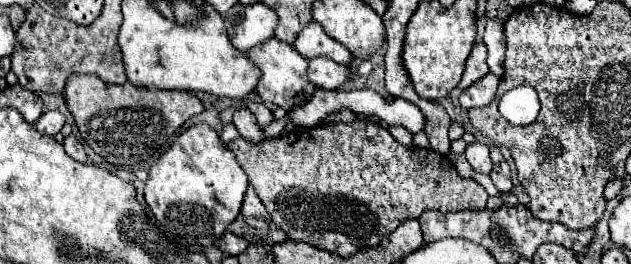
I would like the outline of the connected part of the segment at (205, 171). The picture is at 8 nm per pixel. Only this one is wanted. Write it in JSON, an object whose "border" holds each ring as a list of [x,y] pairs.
{"border":[[[197,123],[183,131],[169,151],[153,163],[143,195],[151,213],[173,237],[185,239],[189,245],[209,247],[215,245],[227,225],[235,221],[247,185],[247,175],[241,165],[237,165],[233,151],[227,149],[207,123]]]}

